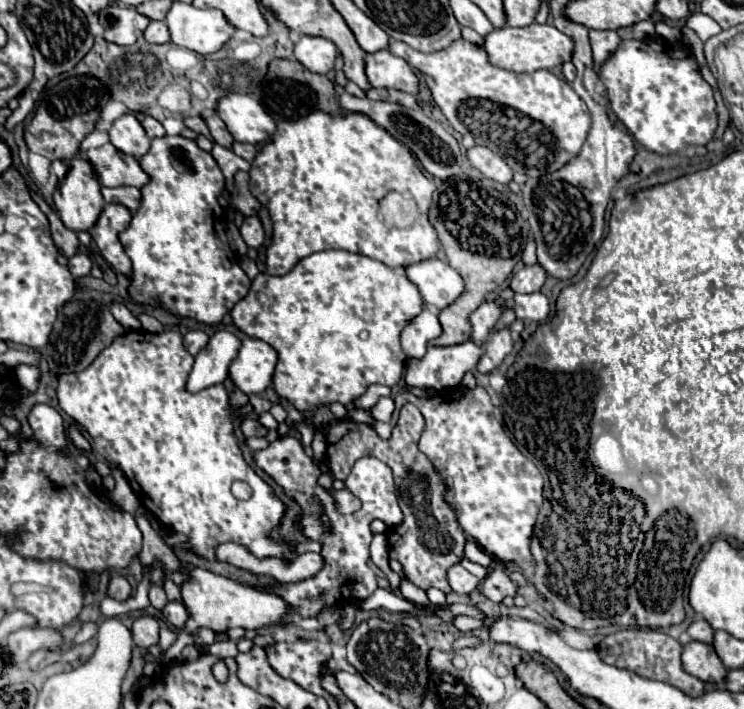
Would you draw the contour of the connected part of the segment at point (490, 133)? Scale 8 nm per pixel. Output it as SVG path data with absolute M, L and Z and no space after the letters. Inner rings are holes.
M390 39L388 51L424 75L436 105L458 133L470 133L476 145L504 155L502 159L512 171L526 173L528 177L558 171L570 157L578 155L586 141L592 125L590 111L574 89L552 71L514 73L492 67L484 49L464 39L434 53L422 53L402 41Z

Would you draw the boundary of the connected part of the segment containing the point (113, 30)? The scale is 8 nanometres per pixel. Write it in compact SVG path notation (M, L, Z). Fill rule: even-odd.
M110 5L98 13L100 25L104 27L104 39L116 45L134 45L148 27L148 19L136 13L132 7Z

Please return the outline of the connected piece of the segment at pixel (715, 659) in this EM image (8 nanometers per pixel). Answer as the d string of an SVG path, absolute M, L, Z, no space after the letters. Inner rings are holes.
M690 641L684 645L682 667L686 673L690 673L706 683L724 681L724 675L726 675L726 667L722 665L714 647L708 643L702 643L702 641Z

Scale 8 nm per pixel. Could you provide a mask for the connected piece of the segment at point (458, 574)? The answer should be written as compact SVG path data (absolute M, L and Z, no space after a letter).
M458 563L448 569L446 579L448 579L452 591L456 591L460 595L468 595L470 591L474 591L478 587L478 579Z

